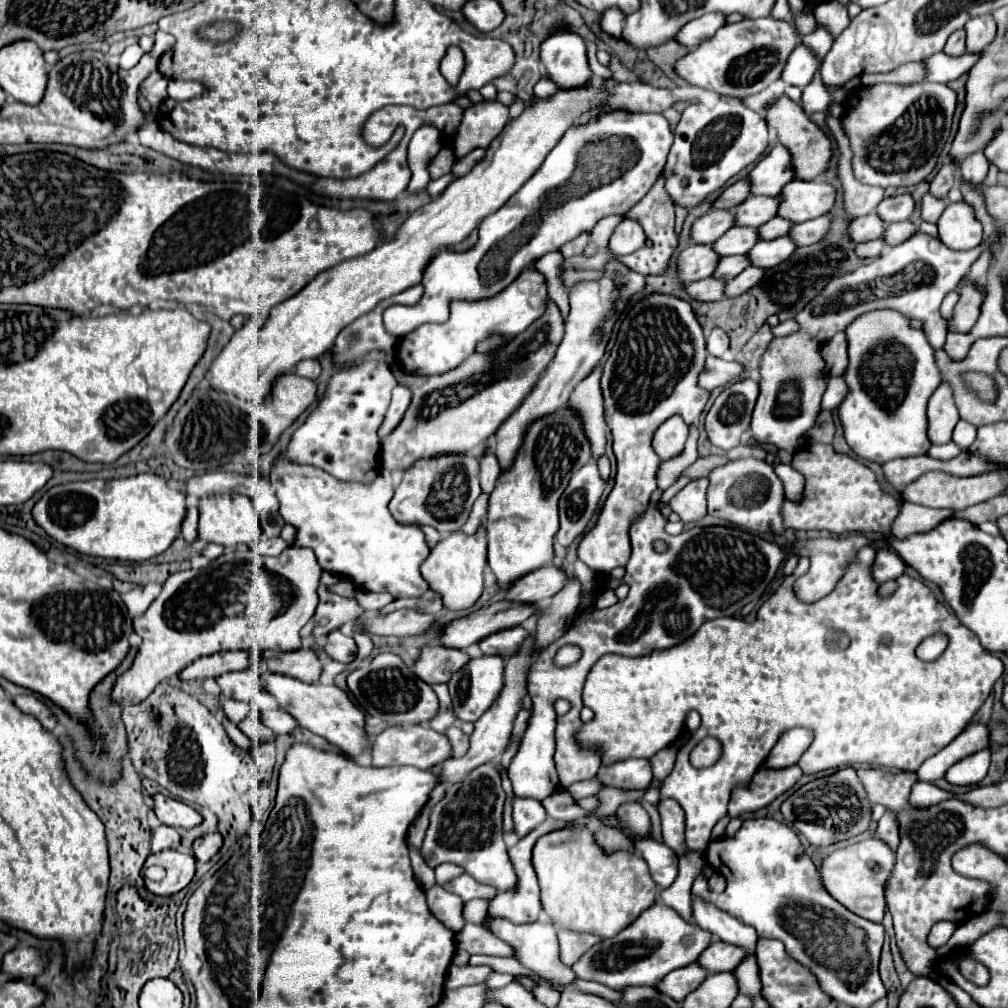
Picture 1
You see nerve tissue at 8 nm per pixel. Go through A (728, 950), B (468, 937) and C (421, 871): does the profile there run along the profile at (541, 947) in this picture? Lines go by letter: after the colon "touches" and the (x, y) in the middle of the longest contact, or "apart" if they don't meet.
A: apart
B: touches (500, 938)
C: apart

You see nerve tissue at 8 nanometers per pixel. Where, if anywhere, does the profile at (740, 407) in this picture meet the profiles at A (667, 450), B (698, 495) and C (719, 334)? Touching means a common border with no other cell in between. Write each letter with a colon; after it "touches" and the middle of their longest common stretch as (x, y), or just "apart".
A: apart
B: apart
C: apart

